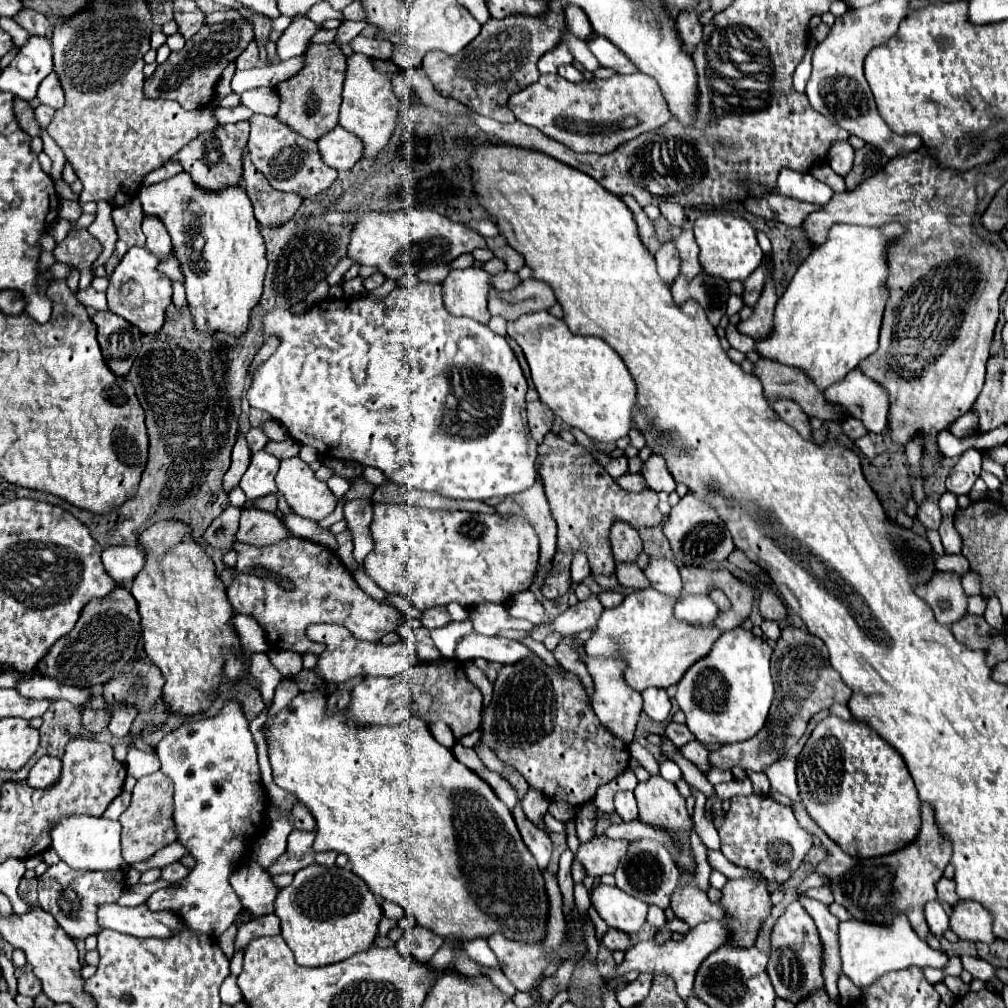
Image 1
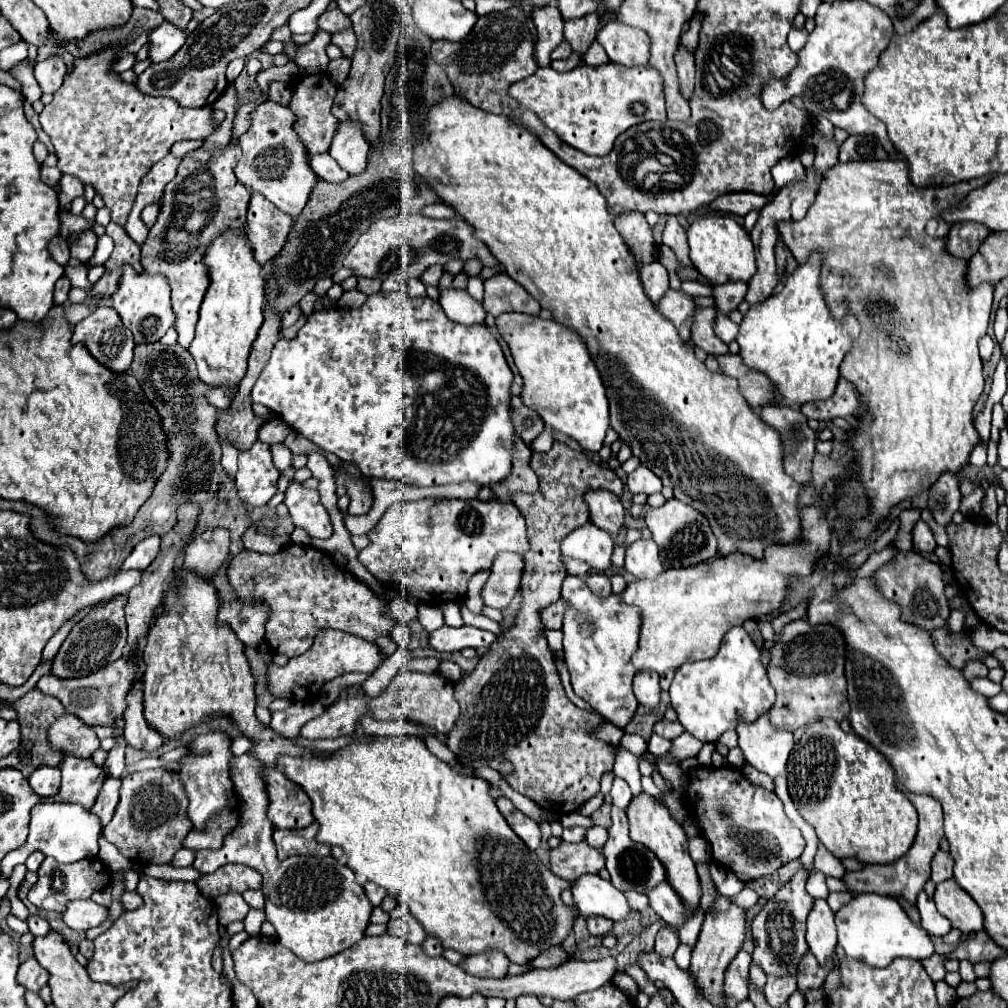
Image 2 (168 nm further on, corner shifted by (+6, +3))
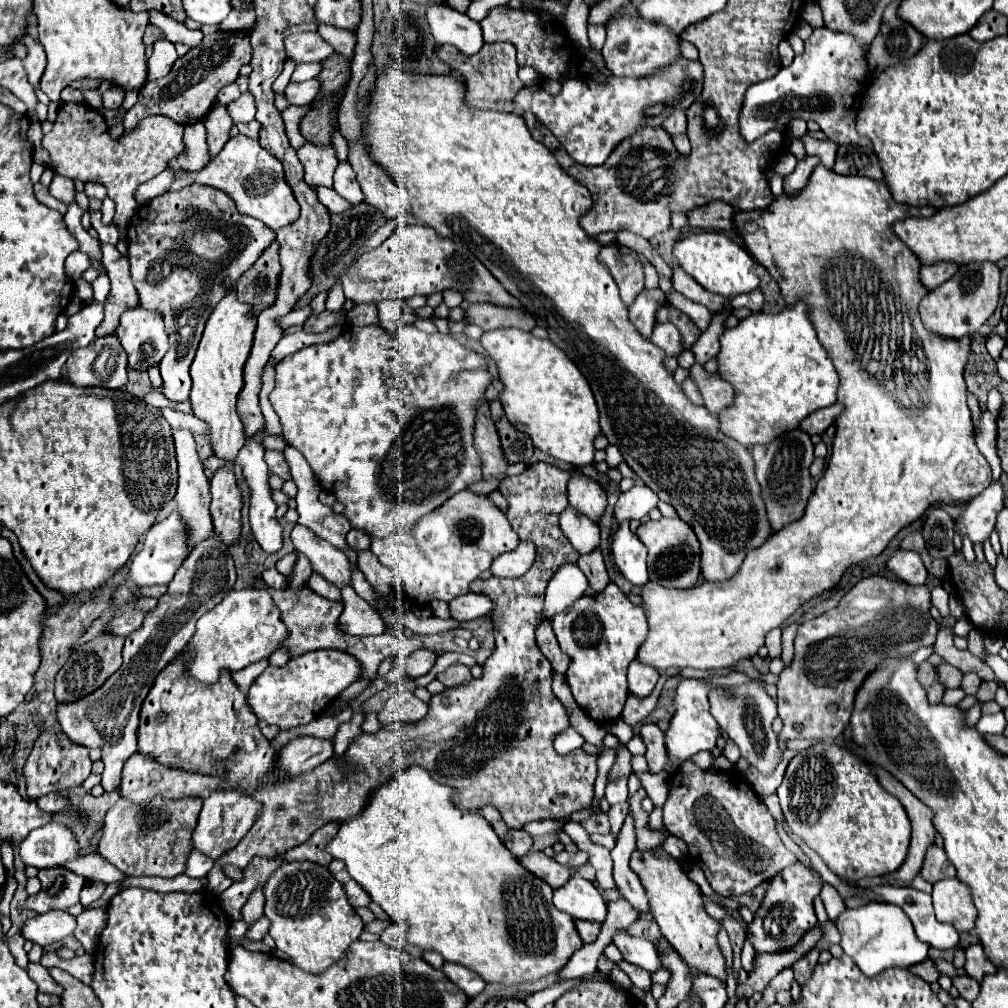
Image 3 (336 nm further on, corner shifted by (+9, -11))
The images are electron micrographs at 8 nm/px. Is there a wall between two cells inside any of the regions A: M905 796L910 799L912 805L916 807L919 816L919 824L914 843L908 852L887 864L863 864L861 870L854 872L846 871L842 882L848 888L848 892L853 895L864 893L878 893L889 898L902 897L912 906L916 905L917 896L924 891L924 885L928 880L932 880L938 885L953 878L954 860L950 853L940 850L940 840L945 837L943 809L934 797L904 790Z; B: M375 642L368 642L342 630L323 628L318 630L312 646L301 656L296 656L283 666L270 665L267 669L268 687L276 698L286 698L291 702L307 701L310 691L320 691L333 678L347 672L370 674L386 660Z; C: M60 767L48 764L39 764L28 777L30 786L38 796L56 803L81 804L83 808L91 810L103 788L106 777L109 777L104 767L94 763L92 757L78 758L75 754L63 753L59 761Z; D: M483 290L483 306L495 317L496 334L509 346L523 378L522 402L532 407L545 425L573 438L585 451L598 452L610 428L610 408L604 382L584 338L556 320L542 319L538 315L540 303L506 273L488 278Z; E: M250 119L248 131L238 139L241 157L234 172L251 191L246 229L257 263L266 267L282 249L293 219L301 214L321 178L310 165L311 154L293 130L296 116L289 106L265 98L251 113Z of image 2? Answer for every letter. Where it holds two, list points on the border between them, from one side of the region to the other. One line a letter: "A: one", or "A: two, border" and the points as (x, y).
A: two, border (939, 850), (933, 855), (930, 862), (931, 879)
B: one
C: two, border (59, 768), (59, 789), (47, 799)
D: two, border (537, 315), (509, 311), (495, 317)
E: two, border (251, 191), (259, 192), (293, 218)

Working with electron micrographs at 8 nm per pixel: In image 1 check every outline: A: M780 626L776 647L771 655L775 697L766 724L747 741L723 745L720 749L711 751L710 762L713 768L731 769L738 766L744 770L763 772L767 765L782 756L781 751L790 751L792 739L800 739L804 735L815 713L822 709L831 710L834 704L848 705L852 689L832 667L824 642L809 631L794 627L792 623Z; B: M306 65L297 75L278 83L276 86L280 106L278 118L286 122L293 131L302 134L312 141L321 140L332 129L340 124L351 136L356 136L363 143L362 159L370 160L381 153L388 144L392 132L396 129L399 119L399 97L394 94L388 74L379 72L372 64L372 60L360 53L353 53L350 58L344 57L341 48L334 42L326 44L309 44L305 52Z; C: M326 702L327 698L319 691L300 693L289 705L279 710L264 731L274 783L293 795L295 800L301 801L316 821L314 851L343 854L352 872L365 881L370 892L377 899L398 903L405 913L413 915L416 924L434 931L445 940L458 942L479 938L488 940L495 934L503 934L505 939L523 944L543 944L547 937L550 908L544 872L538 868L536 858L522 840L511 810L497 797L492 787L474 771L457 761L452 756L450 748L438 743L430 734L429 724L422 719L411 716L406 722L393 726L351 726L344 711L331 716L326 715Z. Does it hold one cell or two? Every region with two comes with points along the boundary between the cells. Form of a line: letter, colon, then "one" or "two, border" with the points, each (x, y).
A: one
B: two, border (347, 59), (341, 92), (342, 99), (338, 111), (339, 123)
C: one

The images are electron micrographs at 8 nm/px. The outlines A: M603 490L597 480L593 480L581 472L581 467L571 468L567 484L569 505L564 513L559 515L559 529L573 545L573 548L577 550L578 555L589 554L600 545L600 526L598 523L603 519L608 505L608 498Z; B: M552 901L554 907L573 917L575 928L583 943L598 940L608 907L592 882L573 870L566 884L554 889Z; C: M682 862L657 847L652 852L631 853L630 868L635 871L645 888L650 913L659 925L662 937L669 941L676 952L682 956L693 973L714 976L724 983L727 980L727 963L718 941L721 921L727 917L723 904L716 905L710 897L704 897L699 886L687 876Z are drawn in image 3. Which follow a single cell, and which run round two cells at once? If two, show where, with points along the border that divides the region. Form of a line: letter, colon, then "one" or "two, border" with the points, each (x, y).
A: two, border (569, 505), (572, 505), (581, 514), (597, 523)
B: two, border (574, 919), (596, 920), (601, 923)
C: two, border (704, 897), (703, 907), (713, 918), (720, 921)

